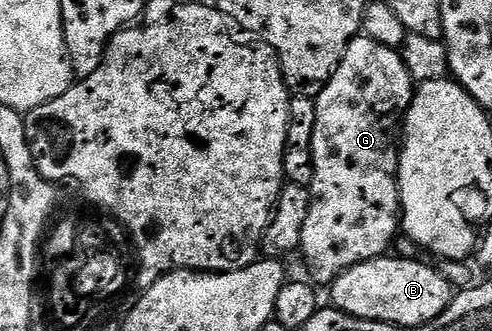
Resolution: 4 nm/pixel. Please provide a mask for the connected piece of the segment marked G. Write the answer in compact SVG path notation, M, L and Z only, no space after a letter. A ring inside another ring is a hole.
M361 34L346 46L333 77L317 93L313 201L307 210L299 249L314 285L332 285L351 266L378 260L394 247L401 214L397 189L399 129L414 91L415 81L400 51L385 48Z

